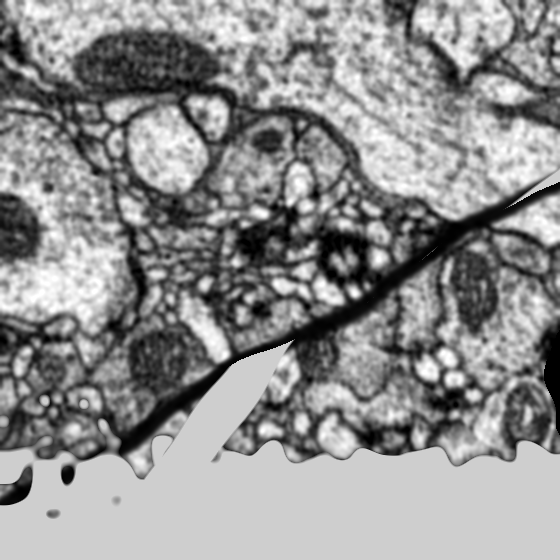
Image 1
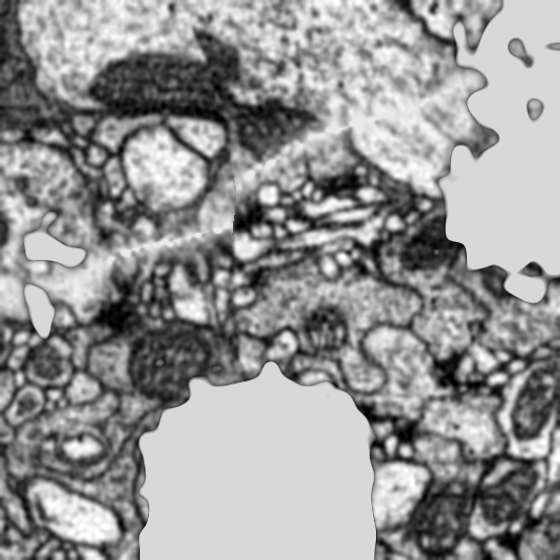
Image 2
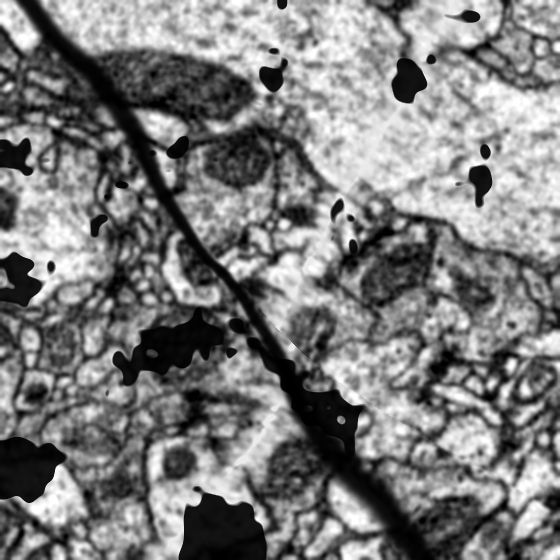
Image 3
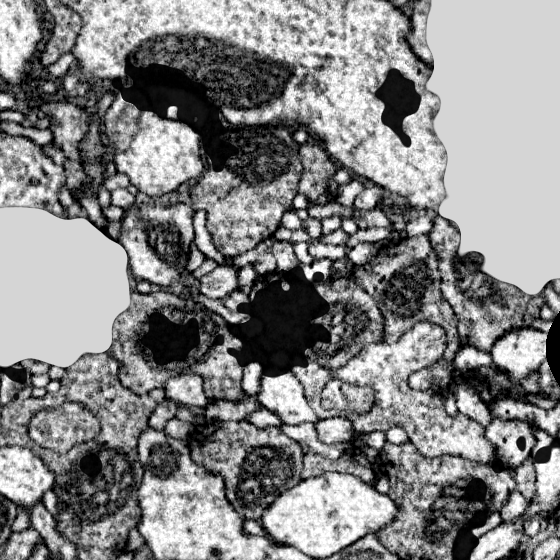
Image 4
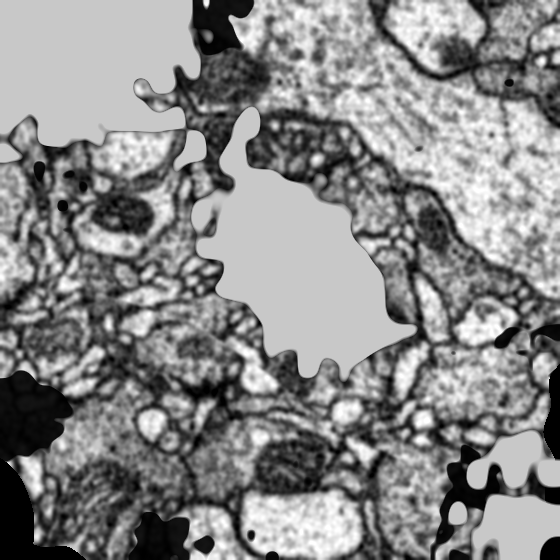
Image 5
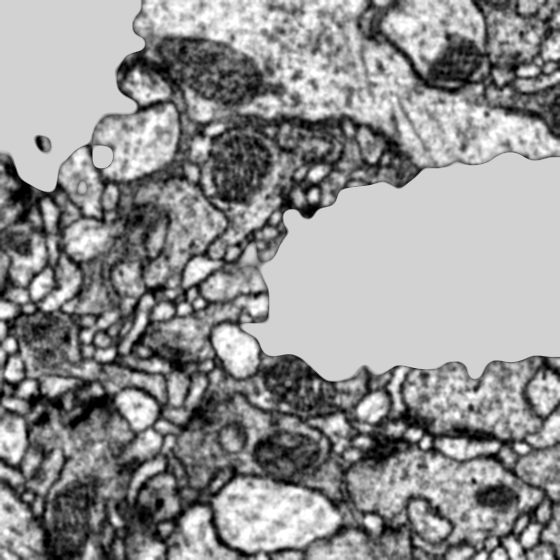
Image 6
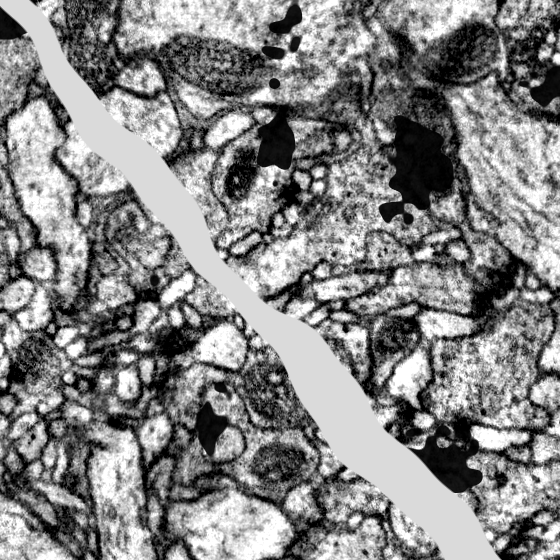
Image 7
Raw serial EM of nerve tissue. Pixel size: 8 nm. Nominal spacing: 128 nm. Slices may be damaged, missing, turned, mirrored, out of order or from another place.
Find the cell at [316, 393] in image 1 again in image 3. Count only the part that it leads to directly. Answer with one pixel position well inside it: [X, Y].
[368, 370]

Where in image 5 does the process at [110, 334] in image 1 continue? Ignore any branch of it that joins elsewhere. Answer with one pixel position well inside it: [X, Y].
[107, 474]

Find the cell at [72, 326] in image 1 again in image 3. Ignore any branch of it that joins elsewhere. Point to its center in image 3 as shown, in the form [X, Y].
[71, 296]

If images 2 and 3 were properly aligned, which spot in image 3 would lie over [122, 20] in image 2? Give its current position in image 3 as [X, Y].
[94, 15]

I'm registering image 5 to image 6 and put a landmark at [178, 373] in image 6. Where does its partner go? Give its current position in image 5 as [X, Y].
[188, 380]

